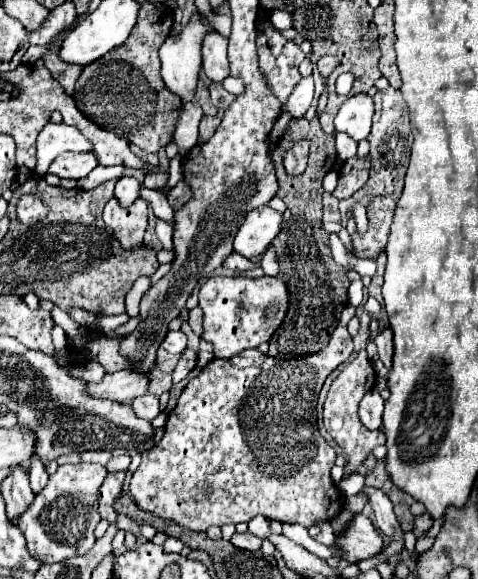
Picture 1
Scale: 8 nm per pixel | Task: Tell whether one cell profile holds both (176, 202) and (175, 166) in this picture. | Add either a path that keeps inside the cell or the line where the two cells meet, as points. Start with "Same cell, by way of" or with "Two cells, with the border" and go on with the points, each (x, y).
Two cells, with the border (166, 191), (172, 190), (172, 188), (174, 188), (174, 186), (176, 186), (176, 184), (180, 182), (180, 180), (184, 179)

